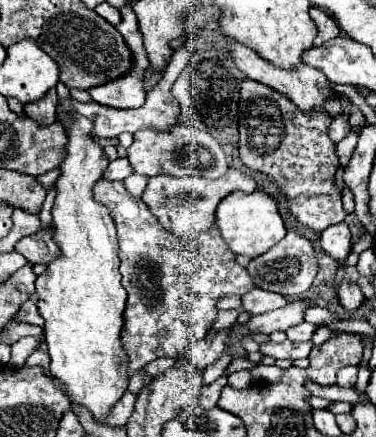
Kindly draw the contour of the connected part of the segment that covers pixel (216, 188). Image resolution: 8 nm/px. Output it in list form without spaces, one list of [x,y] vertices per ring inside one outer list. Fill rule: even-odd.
[[[228,168],[228,172],[216,180],[206,180],[206,178],[198,178],[198,176],[186,176],[186,178],[154,176],[148,180],[148,186],[144,190],[144,202],[158,216],[162,226],[166,226],[176,236],[192,240],[214,224],[214,212],[216,212],[218,202],[234,190],[254,192],[256,180],[250,178],[248,174],[240,172],[238,168]]]

